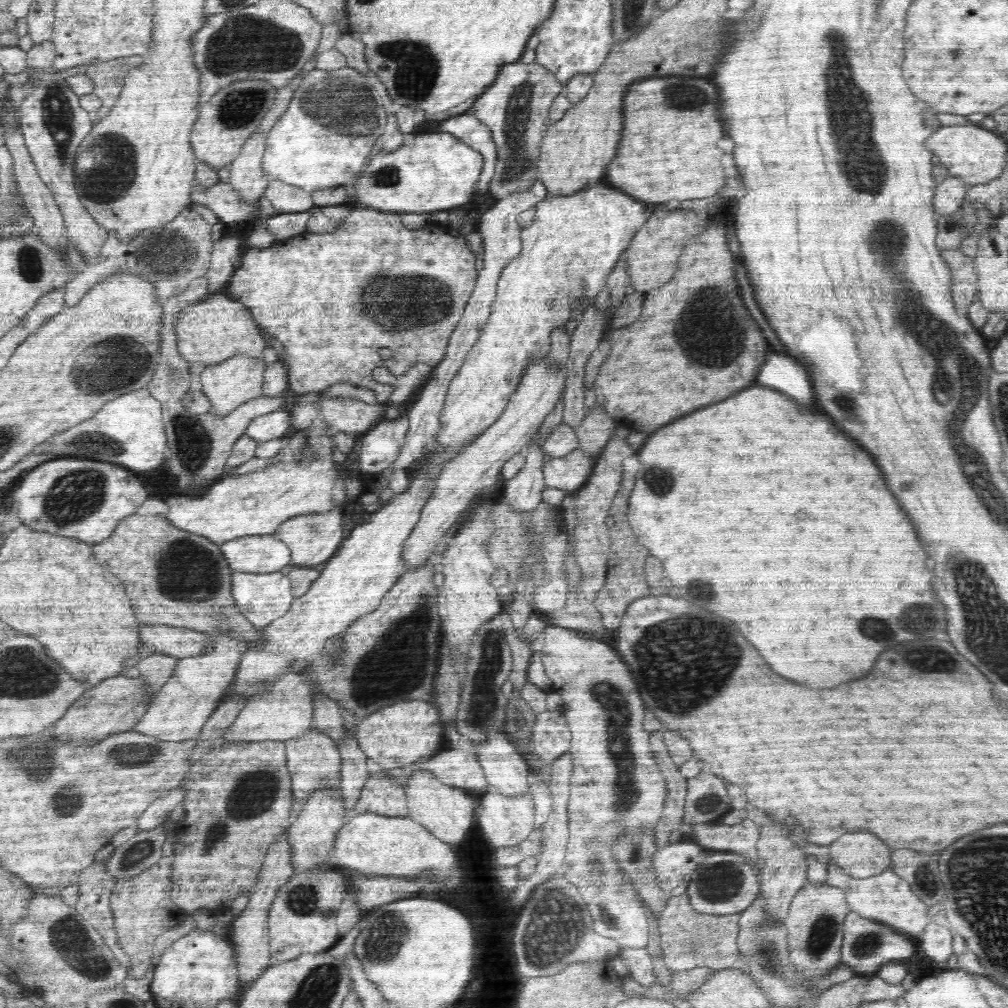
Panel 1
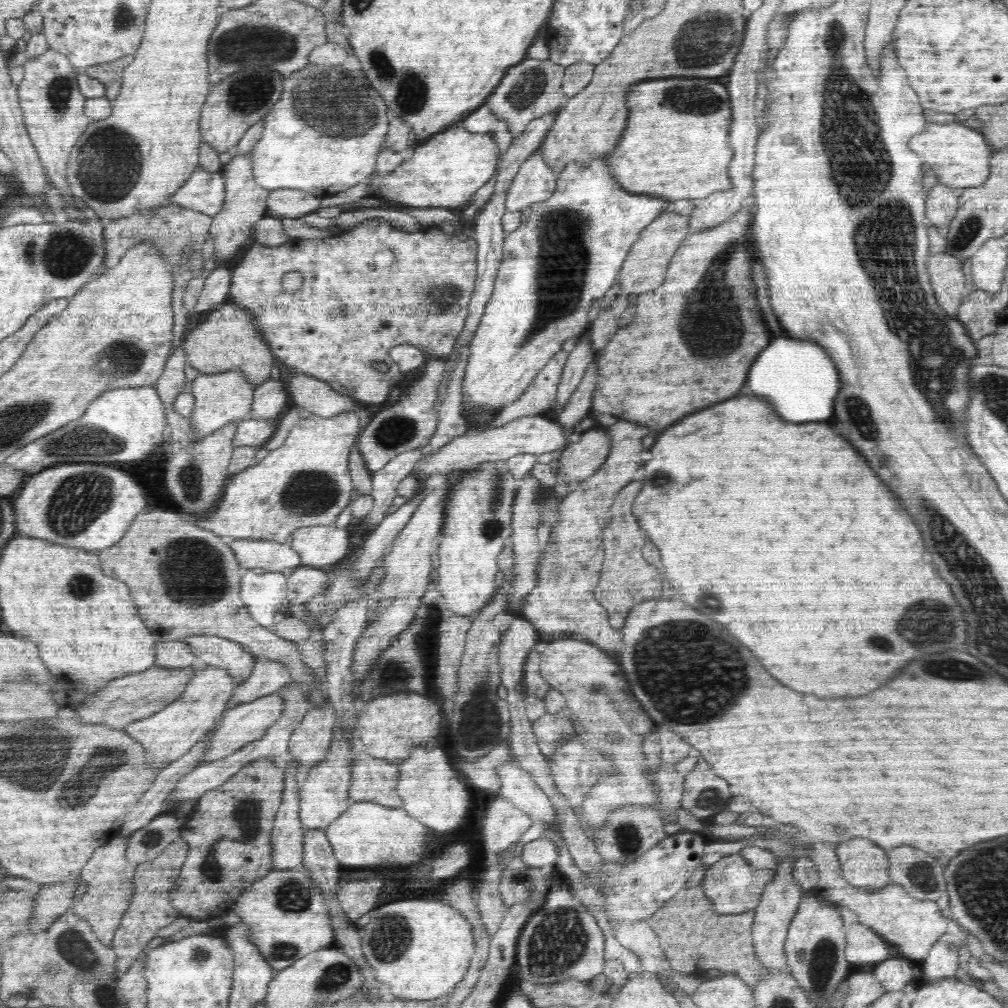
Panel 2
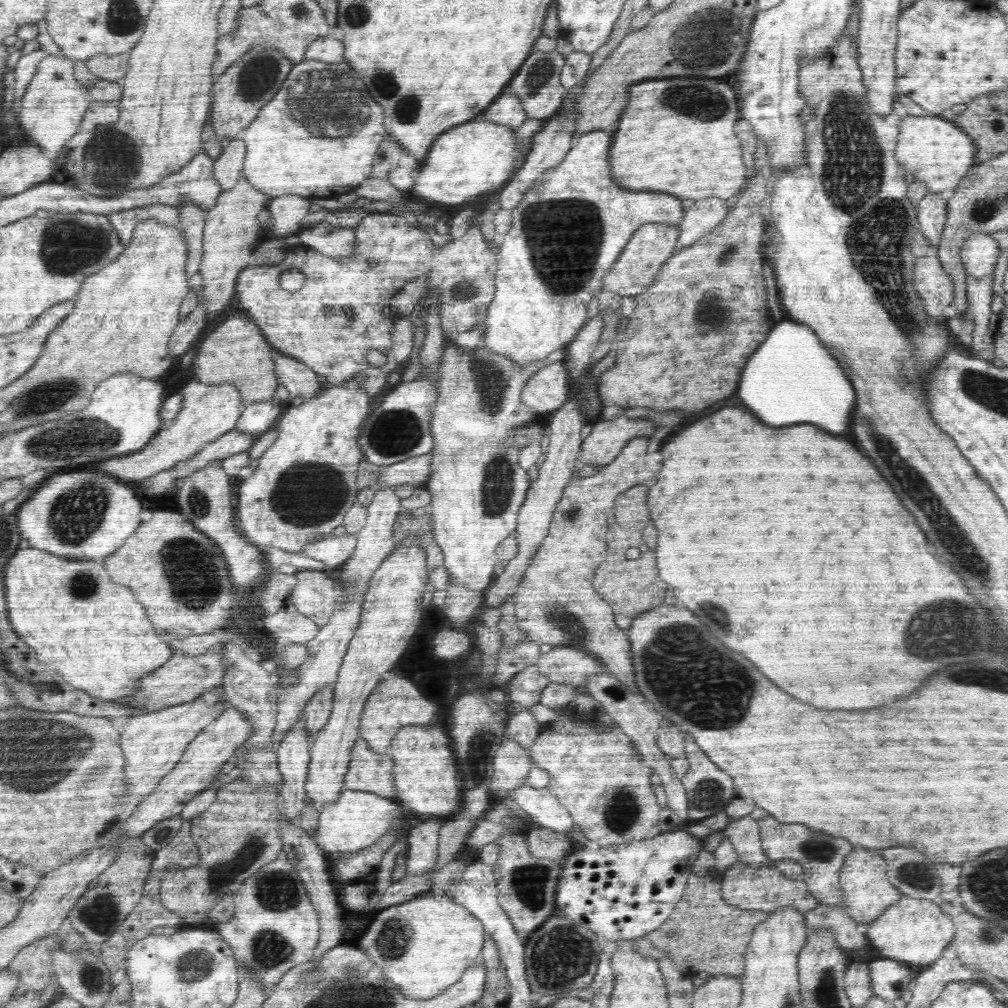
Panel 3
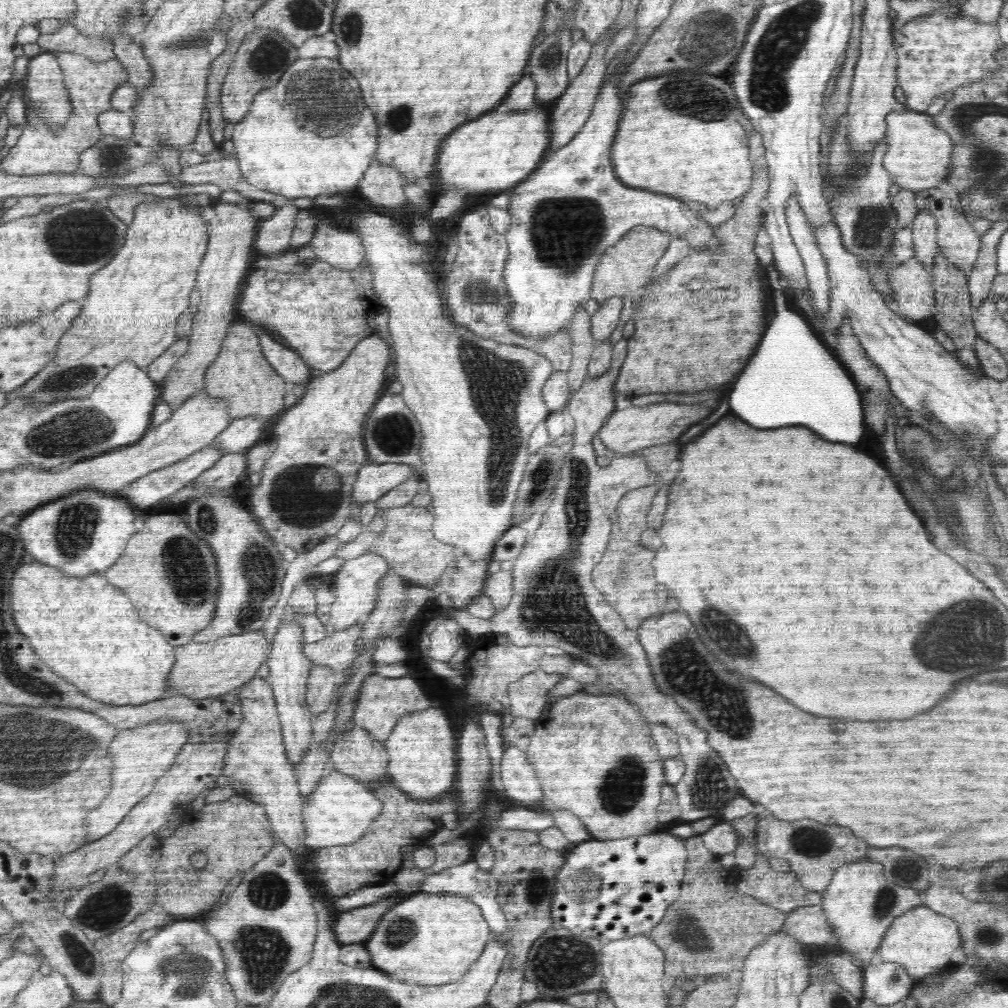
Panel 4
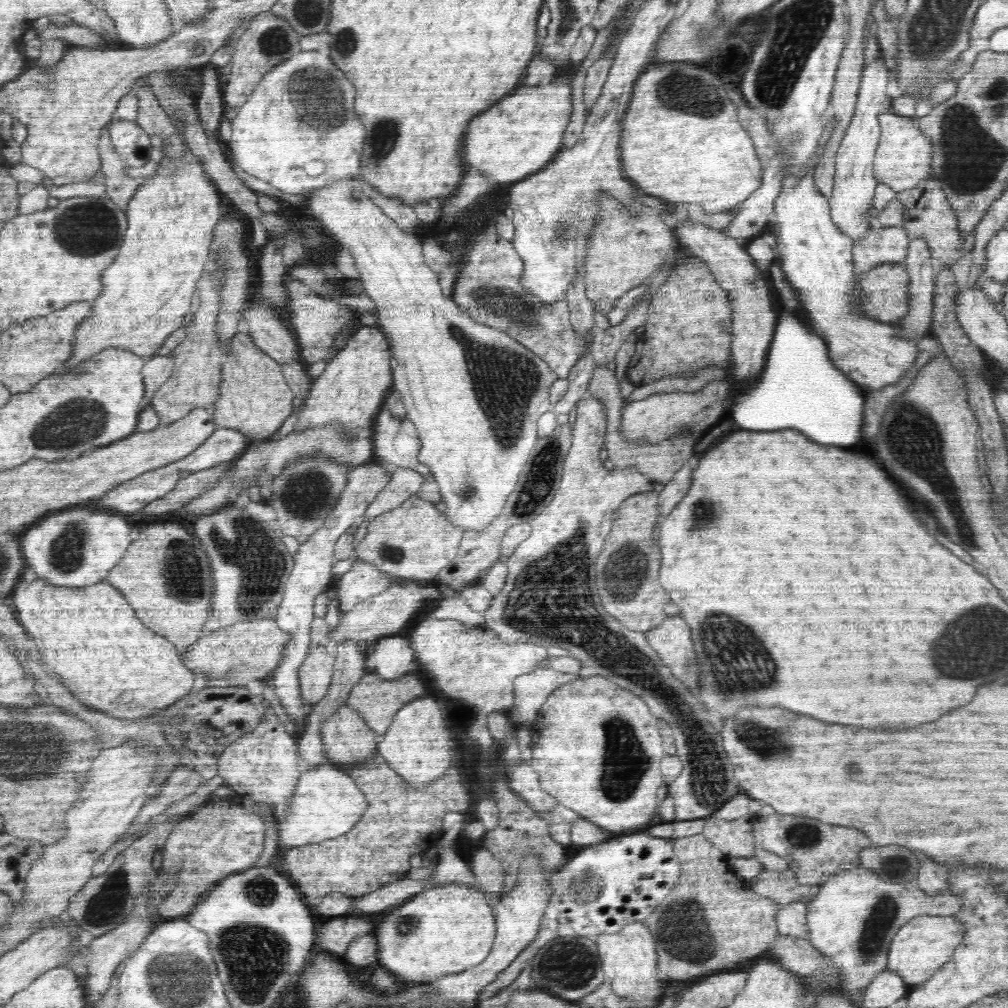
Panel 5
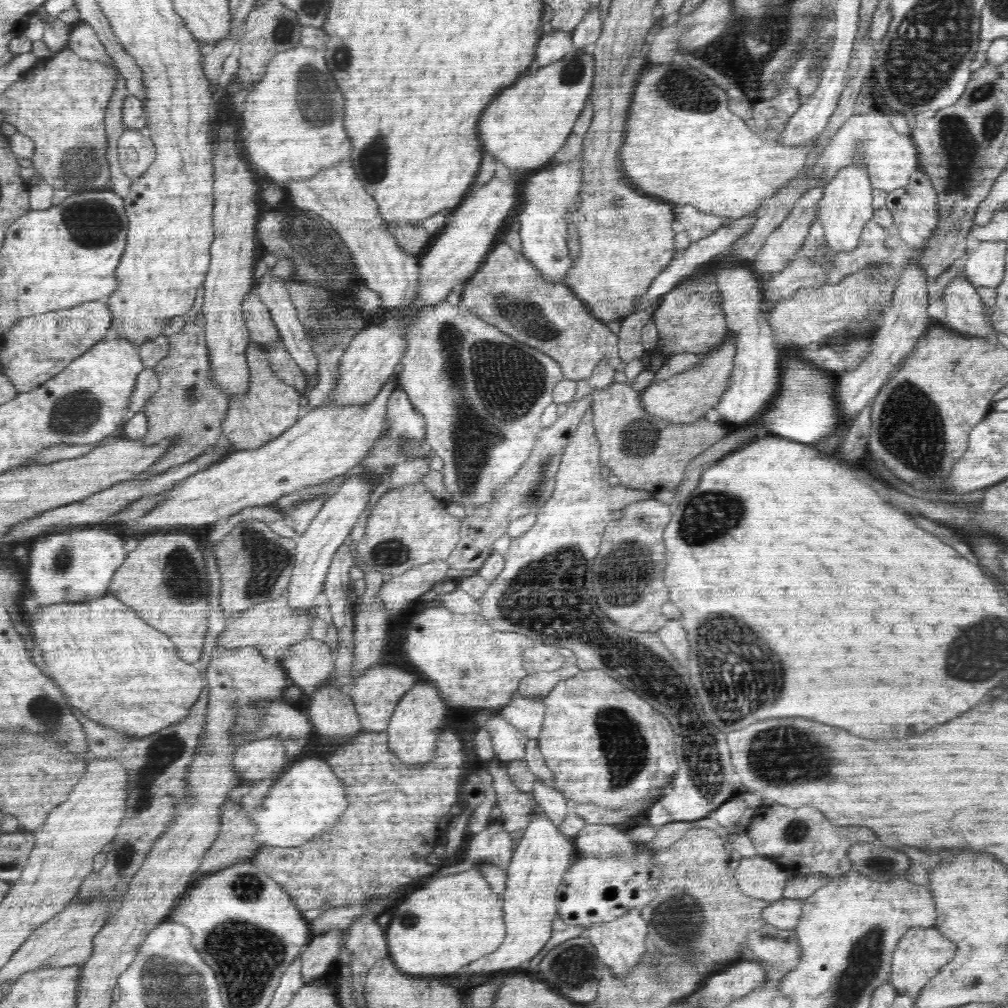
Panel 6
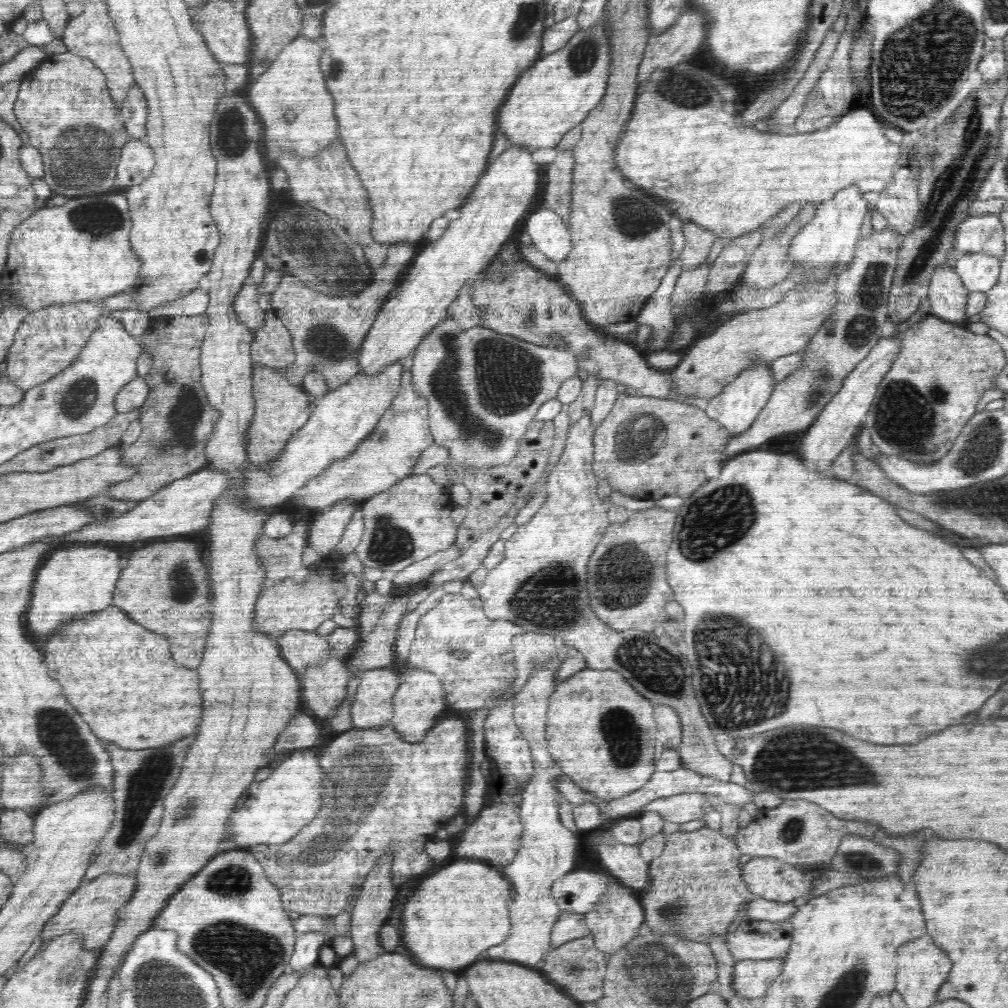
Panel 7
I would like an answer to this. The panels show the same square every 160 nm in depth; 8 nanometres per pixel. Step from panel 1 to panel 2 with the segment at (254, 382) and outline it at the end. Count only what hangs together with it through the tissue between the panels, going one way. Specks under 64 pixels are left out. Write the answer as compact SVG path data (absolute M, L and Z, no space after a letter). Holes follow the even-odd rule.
M240 369L227 370L218 374L200 373L191 383L195 410L190 420L196 439L212 434L215 430L229 425L230 422L239 423L248 418L252 411L255 388L246 380L246 375L242 374Z

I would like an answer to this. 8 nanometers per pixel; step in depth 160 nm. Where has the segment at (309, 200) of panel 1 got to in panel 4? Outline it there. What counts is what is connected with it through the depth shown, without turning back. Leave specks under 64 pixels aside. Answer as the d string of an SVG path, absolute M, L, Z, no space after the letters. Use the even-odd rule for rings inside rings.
M286 204L275 210L275 213L260 221L256 236L255 248L260 255L276 256L290 249L290 236L296 226L296 216L301 208L296 205Z

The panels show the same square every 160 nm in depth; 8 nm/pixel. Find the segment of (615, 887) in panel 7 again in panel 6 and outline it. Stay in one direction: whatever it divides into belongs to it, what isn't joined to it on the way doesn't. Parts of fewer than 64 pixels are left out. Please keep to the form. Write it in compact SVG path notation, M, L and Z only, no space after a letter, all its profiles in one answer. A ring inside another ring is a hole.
M633 909L616 920L602 923L602 925L596 924L590 928L588 938L606 968L613 972L614 976L624 978L626 974L630 974L630 970L633 970L634 966L638 966L638 962L642 960L642 956L646 952L647 925L641 917L640 909Z

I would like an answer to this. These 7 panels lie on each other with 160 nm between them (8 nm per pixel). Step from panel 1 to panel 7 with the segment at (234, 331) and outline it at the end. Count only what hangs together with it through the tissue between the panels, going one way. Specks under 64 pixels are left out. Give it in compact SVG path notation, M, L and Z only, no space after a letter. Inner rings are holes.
M260 364L253 365L255 412L254 420L248 425L245 434L248 442L248 463L254 467L269 465L282 454L282 450L286 450L292 433L306 425L312 416L310 398L306 393L300 386L290 386L288 379L275 369Z

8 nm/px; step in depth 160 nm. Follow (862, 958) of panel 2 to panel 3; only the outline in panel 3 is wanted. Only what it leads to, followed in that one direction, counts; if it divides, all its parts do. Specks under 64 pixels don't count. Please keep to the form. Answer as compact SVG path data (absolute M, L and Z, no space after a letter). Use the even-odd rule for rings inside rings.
M820 904L812 911L804 913L808 934L818 930L831 930L838 945L854 957L854 953L871 946L860 925L854 922L845 908Z

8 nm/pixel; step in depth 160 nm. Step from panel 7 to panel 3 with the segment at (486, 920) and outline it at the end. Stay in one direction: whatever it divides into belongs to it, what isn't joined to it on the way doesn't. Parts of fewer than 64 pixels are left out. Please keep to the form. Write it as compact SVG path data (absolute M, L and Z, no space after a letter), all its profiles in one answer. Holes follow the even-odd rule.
M424 894L374 913L357 945L374 961L375 971L406 994L406 998L428 1000L462 978L464 970L480 954L482 942L482 922L464 906L446 895L438 898Z

